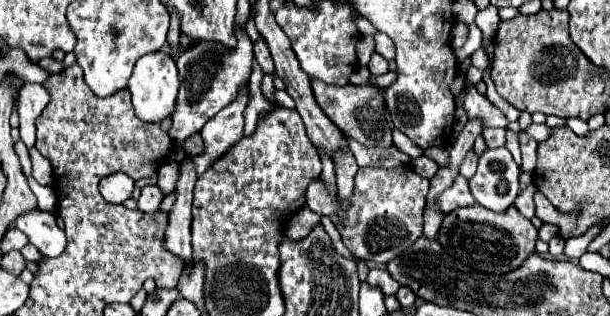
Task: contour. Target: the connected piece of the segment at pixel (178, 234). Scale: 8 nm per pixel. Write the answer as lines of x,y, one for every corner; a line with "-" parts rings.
186,160
180,164
180,180
176,184
176,204
170,210
170,222
166,230
166,250
180,256
184,260
184,266
190,266
192,262
192,192
196,182
196,172
192,160

